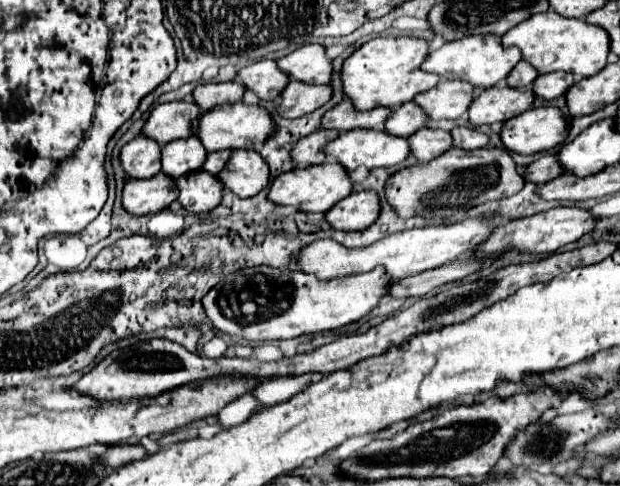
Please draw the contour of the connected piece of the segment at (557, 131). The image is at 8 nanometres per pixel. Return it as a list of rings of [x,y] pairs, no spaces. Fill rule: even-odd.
[[[535,107],[503,123],[499,133],[511,153],[533,155],[565,141],[569,119],[557,107]]]

